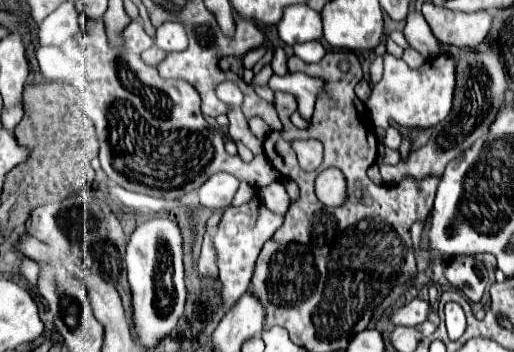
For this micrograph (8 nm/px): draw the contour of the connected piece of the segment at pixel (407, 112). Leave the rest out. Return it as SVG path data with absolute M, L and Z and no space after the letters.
M384 54L384 76L372 86L372 94L366 100L374 126L388 128L388 124L402 126L406 130L434 128L452 112L454 88L456 88L456 60L448 54L426 60L418 70L412 70L404 60L396 60Z

